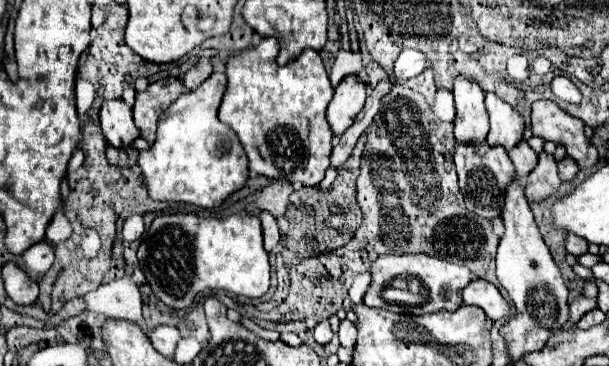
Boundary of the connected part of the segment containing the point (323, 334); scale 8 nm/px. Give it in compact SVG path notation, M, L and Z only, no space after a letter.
M320 321L314 329L312 329L312 335L316 339L316 343L320 345L326 345L330 339L332 339L332 331L330 331L330 325L328 321Z

